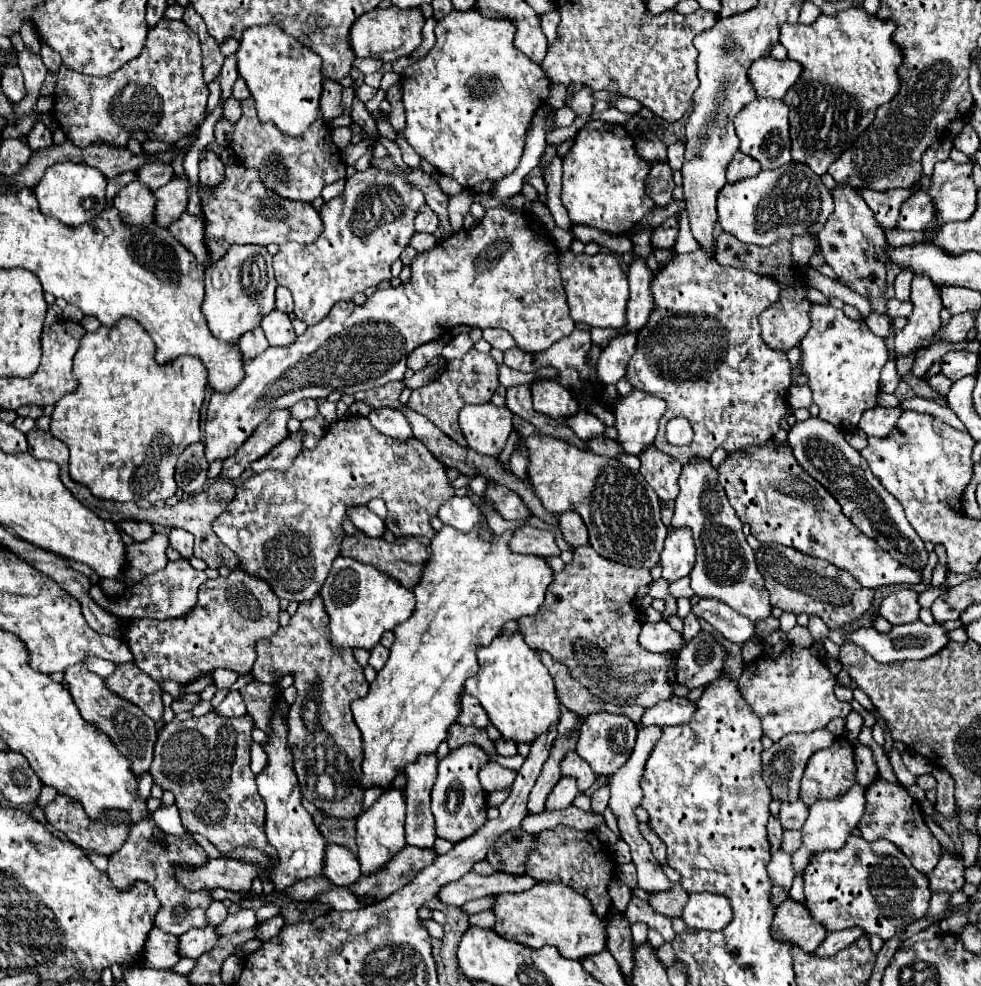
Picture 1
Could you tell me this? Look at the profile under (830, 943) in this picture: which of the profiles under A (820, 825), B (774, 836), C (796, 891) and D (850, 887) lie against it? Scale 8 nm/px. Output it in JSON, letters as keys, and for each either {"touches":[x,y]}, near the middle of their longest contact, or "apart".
{"A":"apart","B":"apart","C":"apart","D":{"touches":[849,927]}}

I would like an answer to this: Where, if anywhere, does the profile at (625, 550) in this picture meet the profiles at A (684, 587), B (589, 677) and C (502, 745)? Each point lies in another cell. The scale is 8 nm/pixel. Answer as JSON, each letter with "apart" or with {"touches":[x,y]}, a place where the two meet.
{"A":"apart","B":{"touches":[616,561]},"C":"apart"}

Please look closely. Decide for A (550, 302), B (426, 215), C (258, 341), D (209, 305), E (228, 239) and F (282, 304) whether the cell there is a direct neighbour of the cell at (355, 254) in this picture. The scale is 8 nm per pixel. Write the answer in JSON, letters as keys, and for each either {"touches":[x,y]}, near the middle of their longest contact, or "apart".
{"A":{"touches":[329,311]},"B":{"touches":[414,217]},"C":"apart","D":{"touches":[273,271]},"E":{"touches":[311,242]},"F":{"touches":[290,294]}}

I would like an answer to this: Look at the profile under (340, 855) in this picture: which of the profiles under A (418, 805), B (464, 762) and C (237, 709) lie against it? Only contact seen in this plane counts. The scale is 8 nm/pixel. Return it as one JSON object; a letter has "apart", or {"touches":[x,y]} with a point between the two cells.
{"A":"apart","B":"apart","C":"apart"}

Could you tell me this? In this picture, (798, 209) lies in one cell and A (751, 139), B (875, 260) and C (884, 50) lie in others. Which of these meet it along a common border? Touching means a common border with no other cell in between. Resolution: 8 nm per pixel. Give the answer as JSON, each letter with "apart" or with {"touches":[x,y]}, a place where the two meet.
{"A":{"touches":[776,167]},"B":{"touches":[825,221]},"C":{"touches":[807,166]}}

